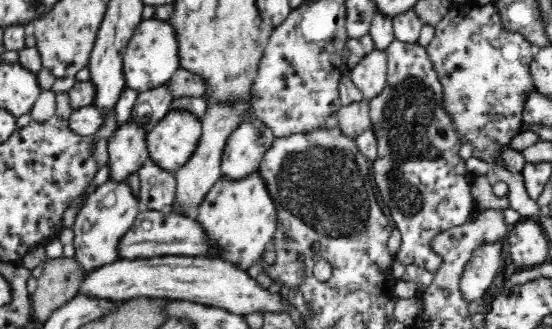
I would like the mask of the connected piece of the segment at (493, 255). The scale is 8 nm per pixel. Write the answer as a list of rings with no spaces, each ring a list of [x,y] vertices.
[[[502,239],[481,243],[473,249],[460,281],[460,290],[468,303],[481,299],[491,291],[490,285],[502,261],[500,253],[502,253]]]

